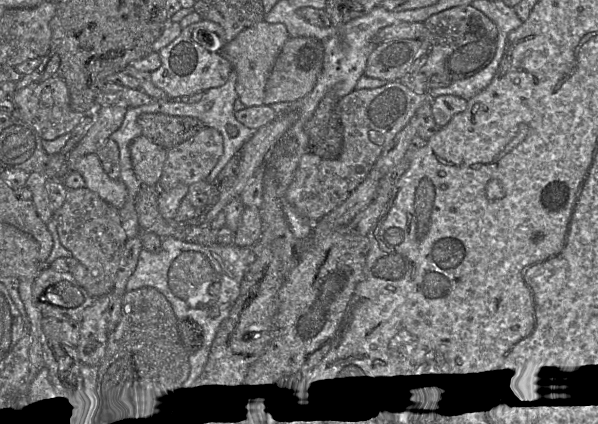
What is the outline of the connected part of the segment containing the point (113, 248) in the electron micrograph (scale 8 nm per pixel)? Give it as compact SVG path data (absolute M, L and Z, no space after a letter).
M86 187L67 189L63 205L53 213L61 245L86 269L84 289L92 297L107 295L114 288L120 259L127 241L119 210Z

